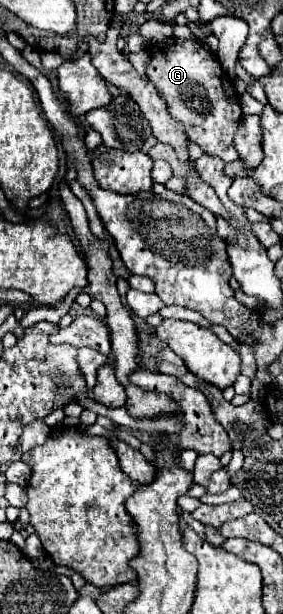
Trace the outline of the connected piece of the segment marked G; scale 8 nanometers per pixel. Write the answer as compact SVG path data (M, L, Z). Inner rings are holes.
M173 36L163 42L149 44L147 52L147 78L157 86L157 90L165 98L169 114L185 126L189 140L201 146L205 154L217 156L223 162L237 160L239 156L233 148L233 136L241 118L239 94L229 74L225 74L225 70L219 66L215 54L201 46L199 40L179 40Z

